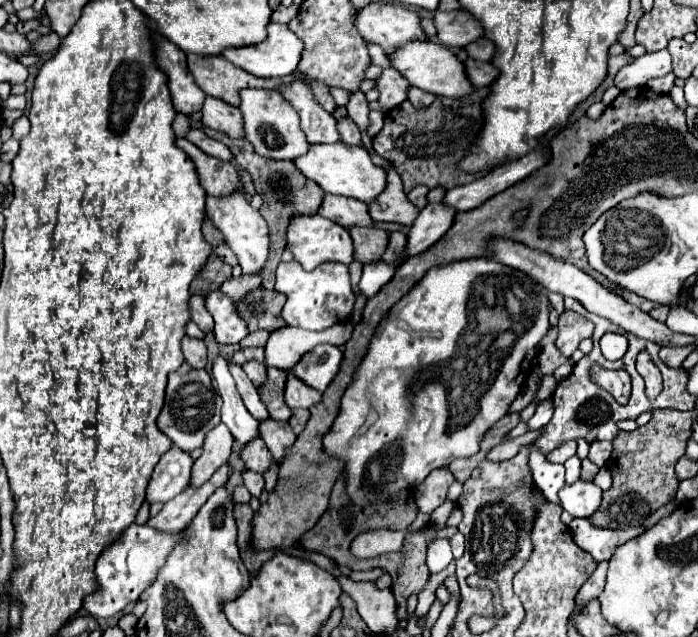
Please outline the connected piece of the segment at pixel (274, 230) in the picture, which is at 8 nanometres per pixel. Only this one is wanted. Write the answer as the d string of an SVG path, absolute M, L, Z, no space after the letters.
M204 129L208 137L222 141L230 147L234 159L238 159L238 165L244 167L256 187L256 193L262 197L264 205L260 209L262 217L266 219L268 227L270 227L270 257L264 265L262 275L262 287L264 289L274 289L276 283L276 267L280 263L280 255L286 249L286 231L288 231L288 223L296 217L296 215L314 215L320 209L320 199L324 199L324 191L320 191L320 187L316 187L316 183L312 183L310 179L306 179L298 167L292 161L274 161L274 159L266 159L254 153L252 145L246 139L230 139L224 133L212 131L212 129Z

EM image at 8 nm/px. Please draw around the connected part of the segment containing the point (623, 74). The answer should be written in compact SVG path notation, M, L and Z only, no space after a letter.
M666 49L656 51L656 53L644 53L642 57L624 65L616 73L614 85L620 91L626 91L626 89L632 89L632 87L642 87L642 85L648 83L648 79L662 77L670 71L672 71L672 63L670 63L670 53Z

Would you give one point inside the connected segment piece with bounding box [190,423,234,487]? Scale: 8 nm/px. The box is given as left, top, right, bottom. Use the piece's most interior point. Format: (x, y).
(218, 444)

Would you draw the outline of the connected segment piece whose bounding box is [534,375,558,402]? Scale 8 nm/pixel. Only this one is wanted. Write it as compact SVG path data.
M553 375L544 376L534 401L541 402L545 399L551 398L557 387L557 384L558 383Z

